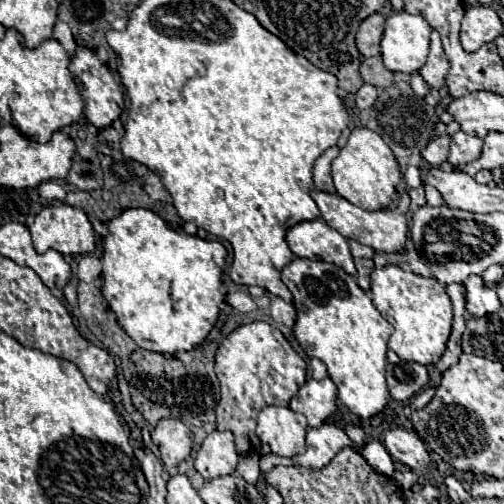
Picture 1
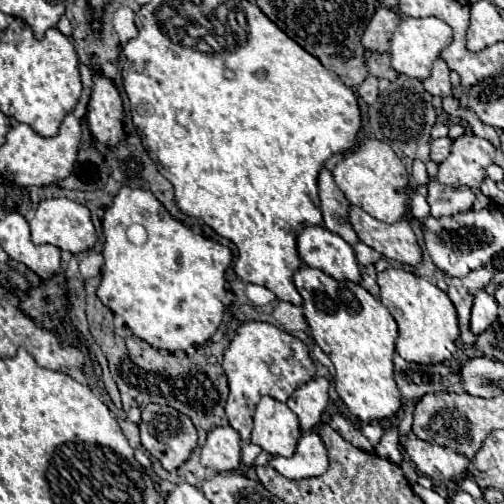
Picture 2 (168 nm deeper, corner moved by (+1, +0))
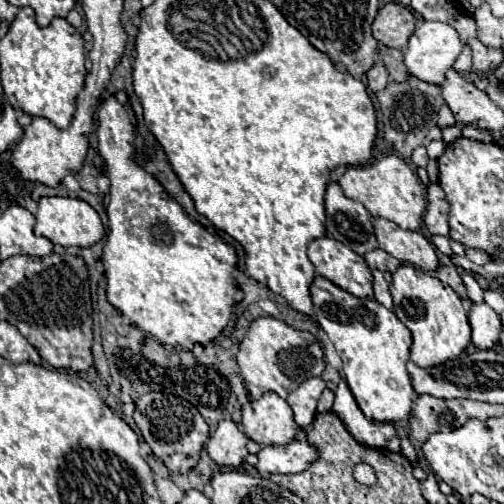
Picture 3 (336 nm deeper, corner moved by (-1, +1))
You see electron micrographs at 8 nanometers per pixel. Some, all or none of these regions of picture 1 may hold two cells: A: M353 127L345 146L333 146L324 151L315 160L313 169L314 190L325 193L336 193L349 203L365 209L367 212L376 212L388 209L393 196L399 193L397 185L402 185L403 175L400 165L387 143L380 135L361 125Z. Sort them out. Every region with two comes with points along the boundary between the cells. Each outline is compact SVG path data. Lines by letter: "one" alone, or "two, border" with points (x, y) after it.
A: two, border (340, 148), (331, 161), (331, 180), (336, 191)

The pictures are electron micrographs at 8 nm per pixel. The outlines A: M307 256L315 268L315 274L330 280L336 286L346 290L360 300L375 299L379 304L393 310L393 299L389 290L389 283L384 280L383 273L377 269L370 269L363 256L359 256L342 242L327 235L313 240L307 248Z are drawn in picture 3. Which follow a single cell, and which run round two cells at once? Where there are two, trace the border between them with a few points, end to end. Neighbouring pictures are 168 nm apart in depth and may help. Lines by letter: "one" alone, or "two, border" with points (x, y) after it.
A: two, border (371, 269), (372, 293), (375, 298)

